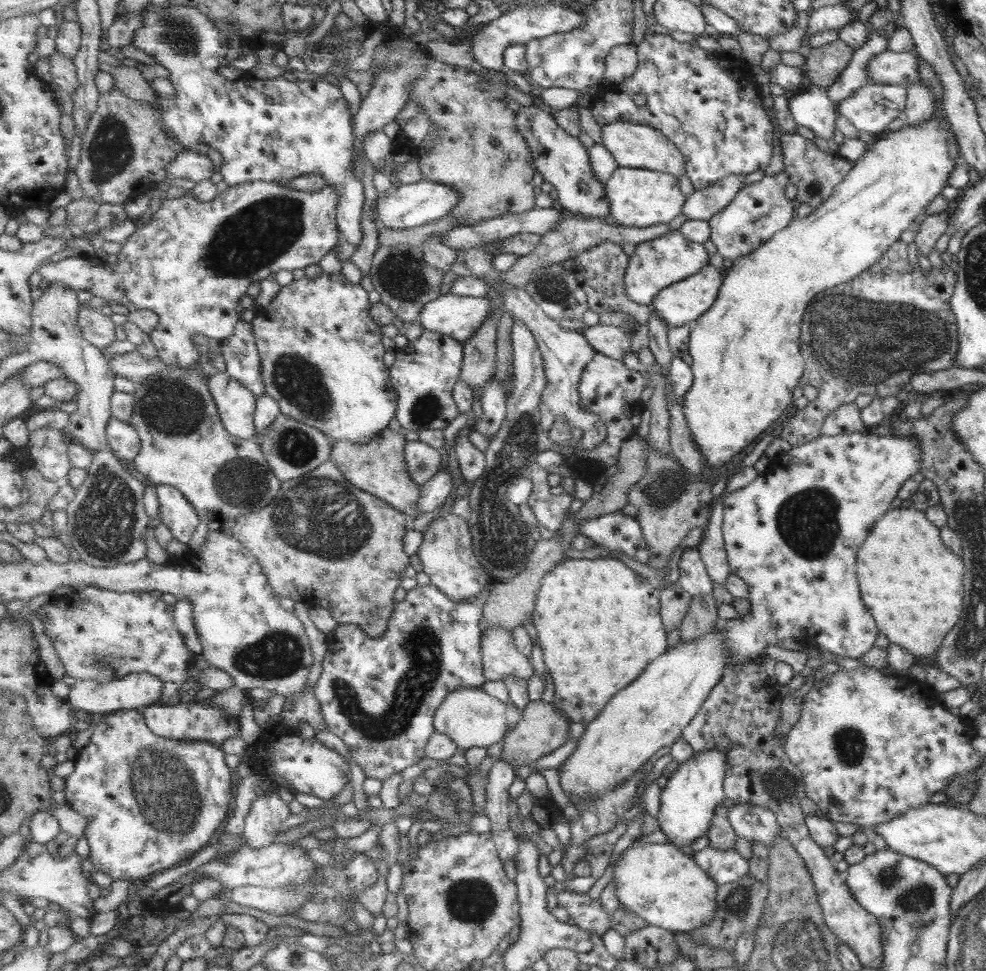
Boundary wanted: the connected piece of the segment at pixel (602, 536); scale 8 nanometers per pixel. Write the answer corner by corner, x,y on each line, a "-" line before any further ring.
616,512
600,518
588,518
584,523
581,534
596,540
600,547
624,552
644,564
652,562
654,551
646,540
637,516

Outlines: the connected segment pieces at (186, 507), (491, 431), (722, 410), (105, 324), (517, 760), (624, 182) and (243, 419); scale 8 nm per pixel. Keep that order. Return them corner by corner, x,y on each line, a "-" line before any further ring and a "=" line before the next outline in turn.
157,485
157,491
163,522
173,531
178,541
188,546
202,522
199,510
176,486
=
496,378
483,386
481,402
484,418
475,429
488,439
500,433
509,412
508,398
504,385
=
931,117
918,125
887,130
870,139
866,152
821,206
806,217
794,216
790,225
775,232
750,254
736,259
725,271
718,300
695,322
690,343
696,380
683,412
700,444
704,463
720,467
730,462
734,454
781,417
804,372
800,328
805,308
812,298
822,290
851,281
878,262
878,258
900,240
904,230
912,228
914,220
948,186
950,174
960,162
959,144
947,119
=
84,305
80,310
80,327
84,331
84,337
101,349
112,346
118,340
116,322
112,317
90,306
=
543,700
530,701
524,714
523,719
507,734
503,747
502,757
506,762
510,762
516,770
522,766
533,766
541,757
544,758
546,754
562,748
570,739
571,719
564,710
560,710
553,703
=
618,167
607,187
612,216
617,223
629,227
649,227
670,224
684,212
686,194
680,189
678,177
672,173
632,167
=
219,371
212,376
209,385
219,404
221,418
227,430
238,439
256,440
258,396
227,371

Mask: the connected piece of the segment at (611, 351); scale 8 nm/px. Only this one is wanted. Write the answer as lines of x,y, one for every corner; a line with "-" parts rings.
599,322
588,327
584,336
595,346
598,352
611,355
612,358
623,359
632,351
632,333
620,326
605,325

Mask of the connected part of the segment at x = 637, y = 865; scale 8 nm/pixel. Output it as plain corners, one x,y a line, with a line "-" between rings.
672,842
633,844
620,855
613,876
621,905
642,916
650,925
661,926
677,934
691,932
700,928
700,925
706,925
707,922
712,921
718,911
718,902
716,902
718,884
706,871
702,870
696,857
683,852

